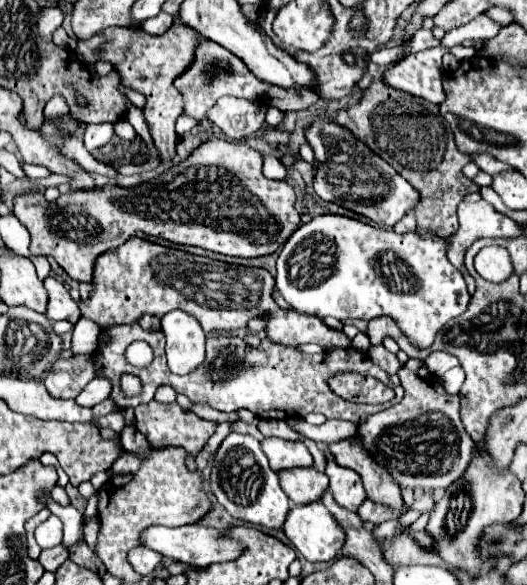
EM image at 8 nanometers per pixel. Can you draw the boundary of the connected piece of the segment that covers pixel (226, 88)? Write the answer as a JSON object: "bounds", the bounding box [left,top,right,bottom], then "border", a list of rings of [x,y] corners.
{"bounds":[175,40,271,128],"border":[[[211,40],[201,42],[201,50],[197,50],[197,62],[193,62],[193,66],[181,74],[181,78],[177,78],[175,88],[183,94],[185,100],[185,114],[201,118],[201,124],[205,128],[211,128],[213,124],[209,120],[205,120],[205,112],[221,98],[221,96],[237,96],[237,98],[255,98],[255,100],[263,100],[265,92],[271,88],[267,82],[261,82],[257,76],[253,76],[247,66],[235,58],[231,52],[227,52],[225,48],[213,44]]]}

